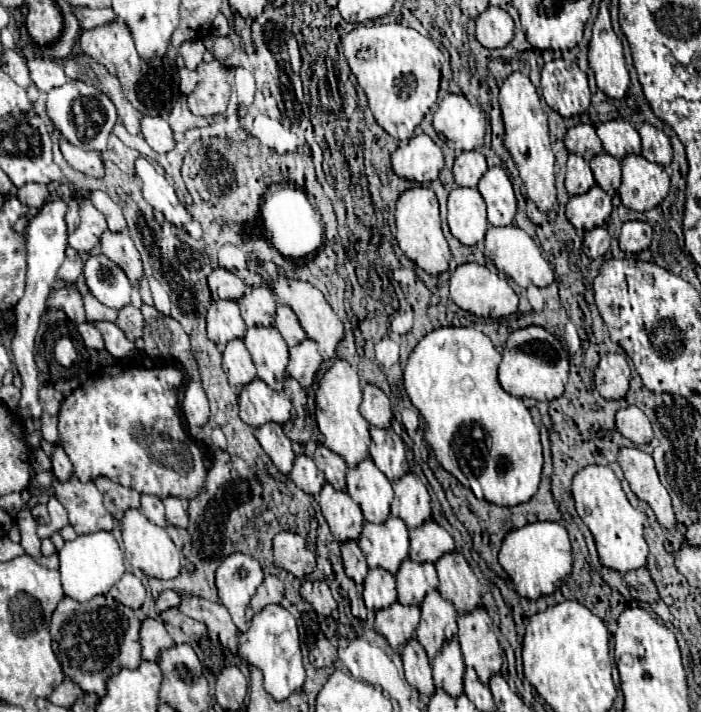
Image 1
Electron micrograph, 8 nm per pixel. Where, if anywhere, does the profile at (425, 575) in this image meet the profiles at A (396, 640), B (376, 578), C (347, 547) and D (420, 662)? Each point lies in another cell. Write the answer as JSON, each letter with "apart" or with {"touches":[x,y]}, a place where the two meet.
{"A":{"touches":[408,604]},"B":{"touches":[395,587]},"C":"apart","D":"apart"}

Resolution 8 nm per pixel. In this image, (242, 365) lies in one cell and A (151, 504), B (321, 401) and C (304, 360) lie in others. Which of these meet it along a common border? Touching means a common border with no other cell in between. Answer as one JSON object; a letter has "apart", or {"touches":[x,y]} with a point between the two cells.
{"A":"apart","B":"apart","C":"apart"}

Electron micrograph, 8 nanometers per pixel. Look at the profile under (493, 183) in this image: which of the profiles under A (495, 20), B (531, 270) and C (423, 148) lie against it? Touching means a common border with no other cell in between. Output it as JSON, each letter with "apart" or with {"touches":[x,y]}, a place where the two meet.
{"A":"apart","B":{"touches":[501,225]},"C":"apart"}

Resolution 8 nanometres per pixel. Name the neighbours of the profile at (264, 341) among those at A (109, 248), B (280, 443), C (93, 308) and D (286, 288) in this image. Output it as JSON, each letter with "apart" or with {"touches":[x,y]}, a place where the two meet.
{"A":"apart","B":"apart","C":"apart","D":"apart"}

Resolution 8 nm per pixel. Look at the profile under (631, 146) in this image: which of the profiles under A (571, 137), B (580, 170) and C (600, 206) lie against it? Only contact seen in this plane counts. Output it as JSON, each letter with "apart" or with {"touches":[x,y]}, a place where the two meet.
{"A":{"touches":[599,138]},"B":"apart","C":"apart"}

